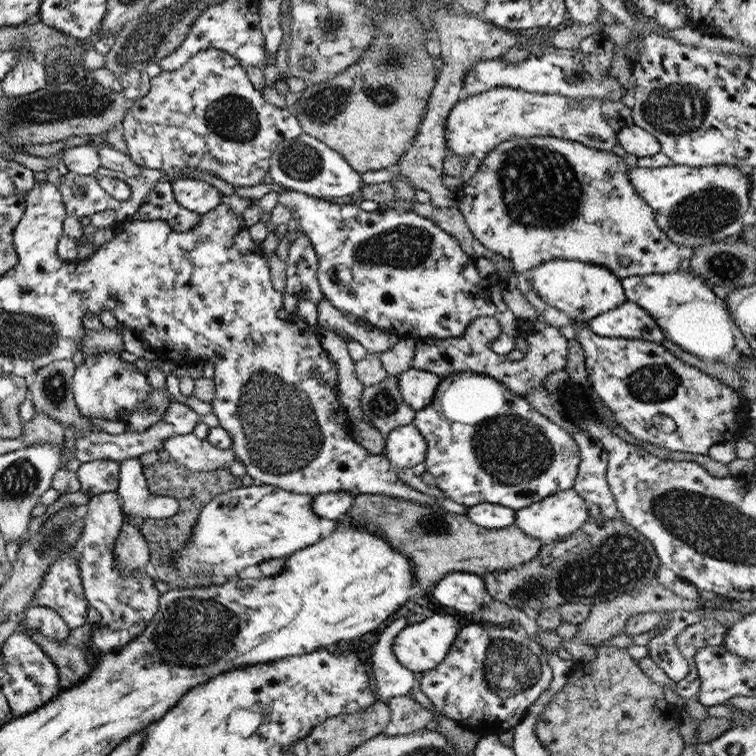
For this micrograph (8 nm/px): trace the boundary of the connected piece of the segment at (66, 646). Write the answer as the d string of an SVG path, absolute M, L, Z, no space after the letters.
M32 631L29 637L55 664L58 671L58 684L61 689L78 684L94 667L94 665L87 663L86 656L78 649L76 642L72 639L53 641L38 631Z

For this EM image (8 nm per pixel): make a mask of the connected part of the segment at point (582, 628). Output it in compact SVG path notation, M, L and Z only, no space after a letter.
M652 581L640 590L625 593L614 598L614 600L591 606L589 616L577 626L577 636L584 644L597 644L602 640L610 640L614 636L619 636L628 619L634 615L648 611L658 611L665 614L668 611L692 610L693 608L695 608L694 602L678 597L672 590L658 585L656 581Z

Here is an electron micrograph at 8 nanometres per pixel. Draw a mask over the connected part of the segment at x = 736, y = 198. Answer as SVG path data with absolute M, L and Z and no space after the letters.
M670 164L660 168L629 168L627 177L631 180L638 196L654 211L656 226L672 241L682 247L700 247L705 244L736 240L742 232L742 217L749 205L751 180L749 172L737 166L716 164L708 167L687 167Z

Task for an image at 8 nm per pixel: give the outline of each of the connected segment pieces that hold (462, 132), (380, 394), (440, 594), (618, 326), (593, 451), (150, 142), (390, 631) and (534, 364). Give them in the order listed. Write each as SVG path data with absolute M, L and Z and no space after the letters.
M497 86L466 100L459 100L447 116L444 138L447 148L465 160L470 156L484 156L514 136L553 136L581 142L596 150L611 151L617 144L617 132L634 125L631 111L620 100L574 101L562 95L540 95L521 88Z
M396 374L388 375L382 382L364 387L360 408L366 422L383 436L400 426L411 424L416 410L405 403Z
M468 572L446 574L432 588L436 602L461 612L474 612L489 600L484 578Z
M628 300L618 308L592 317L587 324L598 336L649 340L653 343L666 339L648 312Z
M581 429L570 432L570 436L576 441L581 456L574 491L584 498L588 506L596 504L600 507L606 519L622 521L623 518L616 507L614 495L608 487L605 476L609 460L606 445Z
M209 48L194 54L183 64L178 70L168 72L162 71L157 76L150 78L150 90L146 96L138 98L134 102L134 106L126 112L123 116L122 134L126 141L126 148L128 149L127 155L140 167L147 166L148 168L160 169L165 174L171 174L178 178L193 178L194 175L191 173L192 170L200 170L200 172L206 172L206 174L214 174L218 178L222 178L232 184L233 188L236 189L238 186L256 186L256 184L262 184L263 178L269 172L269 166L271 163L271 156L274 149L284 140L292 140L303 133L302 127L298 122L298 119L286 108L277 108L272 104L266 102L263 96L263 92L257 90L252 84L252 81L248 78L245 66L241 65L235 56L228 54L223 50L217 48Z
M406 618L394 620L384 629L378 642L372 647L372 668L376 679L376 699L388 701L396 696L404 696L414 686L414 672L410 672L396 660L392 643L396 635L406 626Z
M481 316L470 323L465 336L451 339L418 339L411 368L432 372L440 377L461 372L482 373L503 382L516 394L525 396L533 388L544 386L548 374L559 371L567 365L569 340L559 331L559 327L536 320L531 325L529 351L518 361L510 361L506 356L496 354L489 347L489 344L499 335L499 331L499 322L495 318Z

